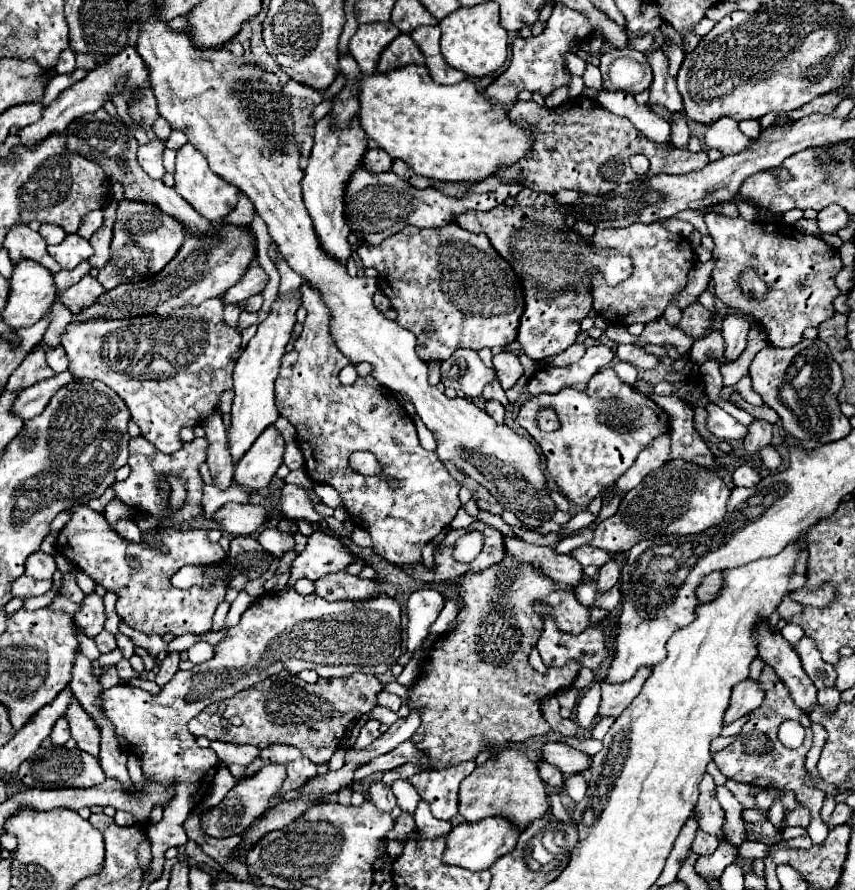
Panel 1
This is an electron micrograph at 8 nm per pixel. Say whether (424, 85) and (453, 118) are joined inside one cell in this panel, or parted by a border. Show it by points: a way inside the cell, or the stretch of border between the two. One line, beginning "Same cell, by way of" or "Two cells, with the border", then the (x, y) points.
Same cell, by way of (443, 99)

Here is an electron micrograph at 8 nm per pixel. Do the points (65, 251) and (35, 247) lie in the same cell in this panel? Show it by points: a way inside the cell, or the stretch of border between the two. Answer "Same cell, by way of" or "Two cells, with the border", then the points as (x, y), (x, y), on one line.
Two cells, with the border (48, 245), (49, 255), (61, 265), (62, 269)

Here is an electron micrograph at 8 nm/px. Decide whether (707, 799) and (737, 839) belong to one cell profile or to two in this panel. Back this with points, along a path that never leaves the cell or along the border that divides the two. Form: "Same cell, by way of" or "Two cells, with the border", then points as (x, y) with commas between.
Two cells, with the border (716, 787), (717, 799), (719, 800), (719, 803), (721, 804), (721, 807), (724, 809), (726, 815), (725, 835), (727, 836), (728, 842)

